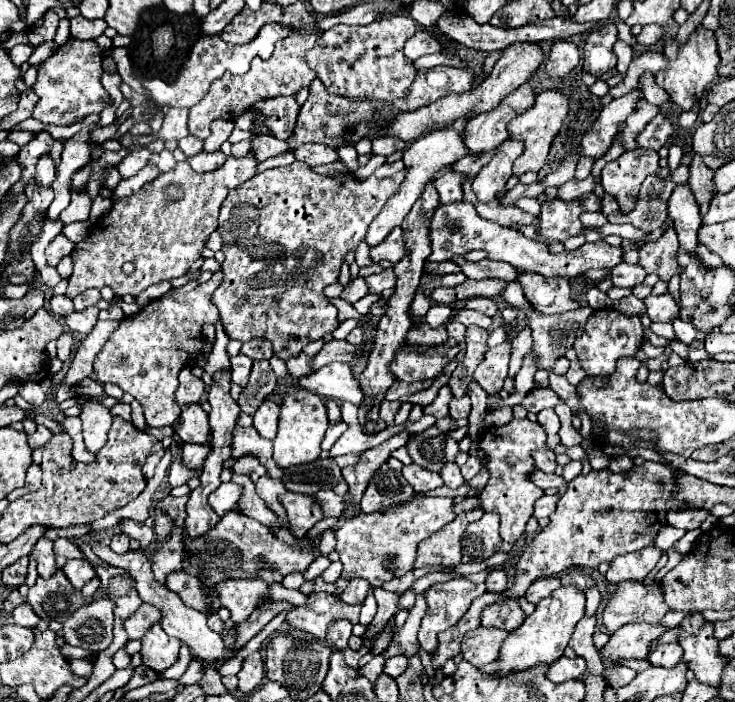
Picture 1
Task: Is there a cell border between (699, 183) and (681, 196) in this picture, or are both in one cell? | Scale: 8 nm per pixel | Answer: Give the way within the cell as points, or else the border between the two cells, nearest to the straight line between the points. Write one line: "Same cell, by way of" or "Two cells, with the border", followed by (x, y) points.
Two cells, with the border (688, 182), (690, 184), (690, 189), (692, 190), (692, 193), (694, 194), (696, 201), (698, 202), (701, 216)

